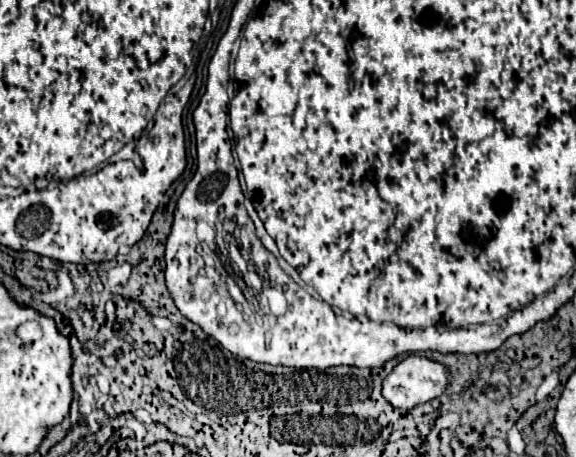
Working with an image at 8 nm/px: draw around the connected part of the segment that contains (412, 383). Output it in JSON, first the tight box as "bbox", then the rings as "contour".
{"bbox":[383,356,447,410],"contour":[[[409,356],[383,380],[383,396],[395,408],[409,410],[417,404],[437,398],[445,386],[447,372],[439,362]]]}

